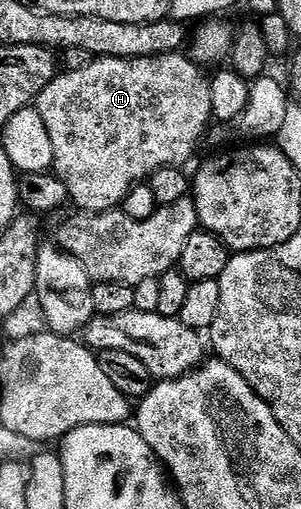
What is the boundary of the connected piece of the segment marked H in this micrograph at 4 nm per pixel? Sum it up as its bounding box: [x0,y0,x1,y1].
[35,52,213,214]

